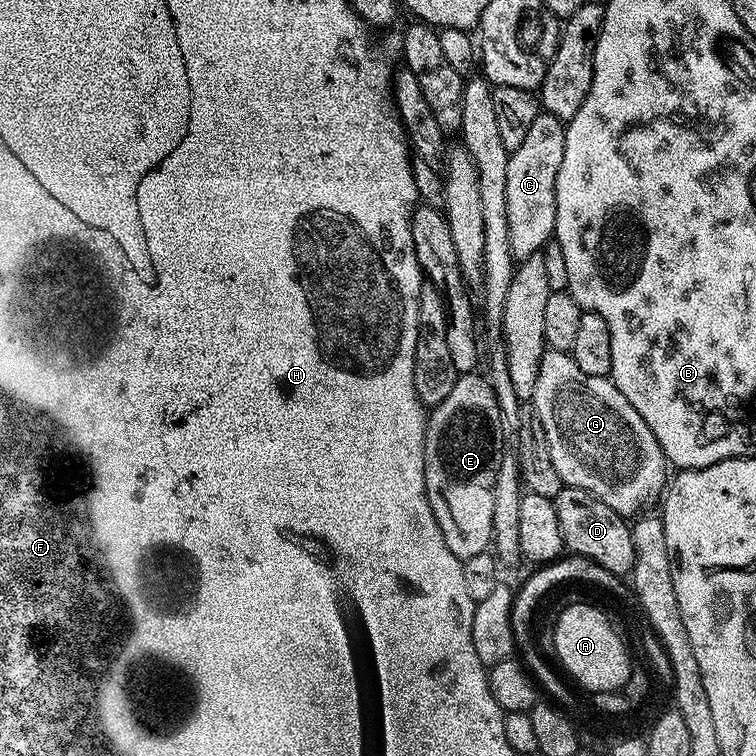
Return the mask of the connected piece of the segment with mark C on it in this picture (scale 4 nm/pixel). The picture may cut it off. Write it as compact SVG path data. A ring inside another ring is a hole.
M541 111L526 133L526 142L511 152L506 166L506 220L510 230L510 246L513 257L523 258L539 252L553 239L556 230L556 183L562 166L562 154L566 150L565 121L547 111Z

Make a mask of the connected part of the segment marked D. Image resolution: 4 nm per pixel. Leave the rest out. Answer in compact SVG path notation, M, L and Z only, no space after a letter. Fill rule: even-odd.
M566 486L556 495L555 501L565 549L569 553L593 560L595 564L601 564L615 576L627 577L636 564L636 546L629 521L606 506L606 502L581 488Z

